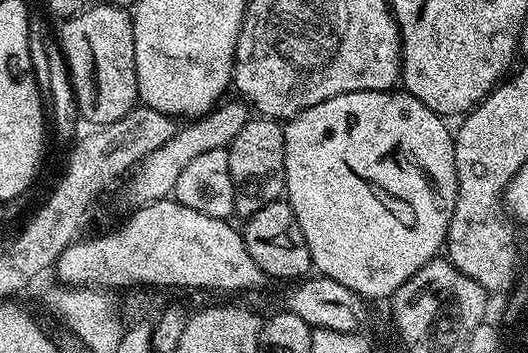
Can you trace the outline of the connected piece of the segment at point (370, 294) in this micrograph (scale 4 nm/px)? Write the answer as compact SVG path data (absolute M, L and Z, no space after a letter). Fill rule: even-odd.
M388 90L386 92L350 92L329 98L325 102L317 102L317 106L309 106L286 121L284 132L285 144L285 199L291 205L293 214L297 214L297 226L301 226L301 234L305 234L305 246L309 246L309 254L314 271L321 276L333 278L333 282L341 282L341 286L349 286L364 301L383 300L394 296L395 291L421 266L440 255L447 239L449 222L453 218L455 199L457 198L457 174L455 173L455 138L452 129L447 129L448 121L439 116L429 106L425 106L417 98L413 98L405 90Z

